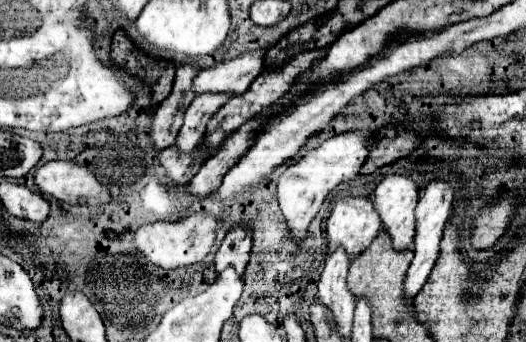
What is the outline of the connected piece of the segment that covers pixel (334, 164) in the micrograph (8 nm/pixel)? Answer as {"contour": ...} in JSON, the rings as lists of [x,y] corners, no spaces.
{"contour":[[[371,129],[339,133],[331,139],[327,139],[325,143],[321,143],[317,149],[309,151],[299,163],[293,163],[291,167],[287,167],[283,171],[279,185],[277,185],[277,199],[279,199],[281,211],[287,219],[287,225],[291,229],[293,239],[299,241],[307,235],[307,227],[309,227],[311,219],[317,215],[321,203],[325,201],[325,197],[331,189],[335,189],[339,183],[351,181],[359,175],[361,165],[367,159],[367,151],[371,149],[371,147],[367,147],[367,143],[371,143],[371,139],[375,139],[375,131],[371,131]]]}

